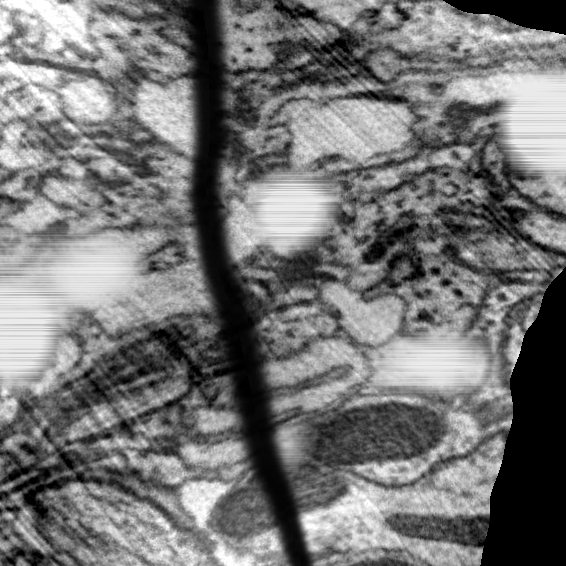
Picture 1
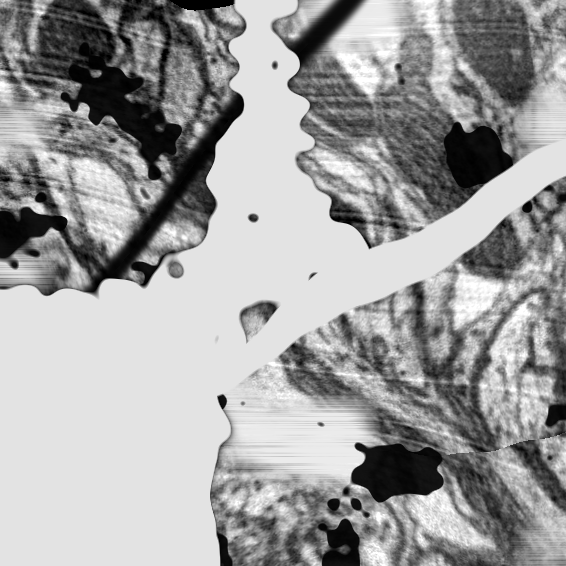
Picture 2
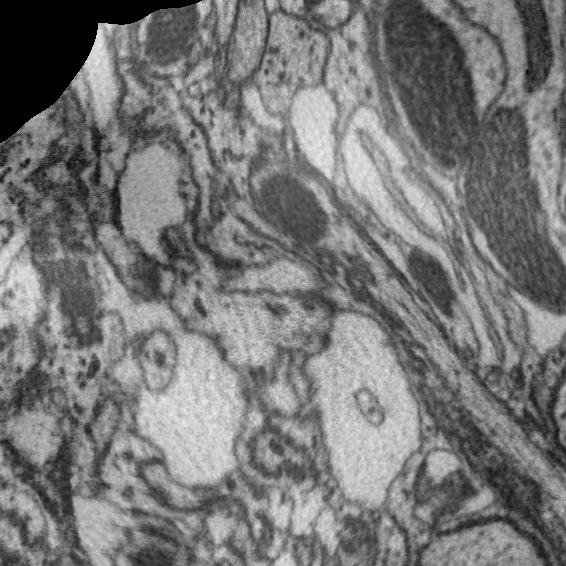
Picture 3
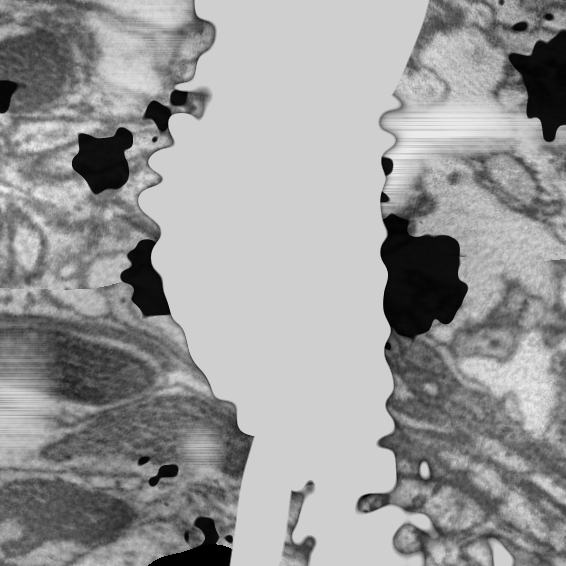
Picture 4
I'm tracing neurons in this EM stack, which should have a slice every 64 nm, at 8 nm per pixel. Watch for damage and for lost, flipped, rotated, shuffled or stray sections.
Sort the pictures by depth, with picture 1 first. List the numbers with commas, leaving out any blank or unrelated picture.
1, 3, 2, 4

